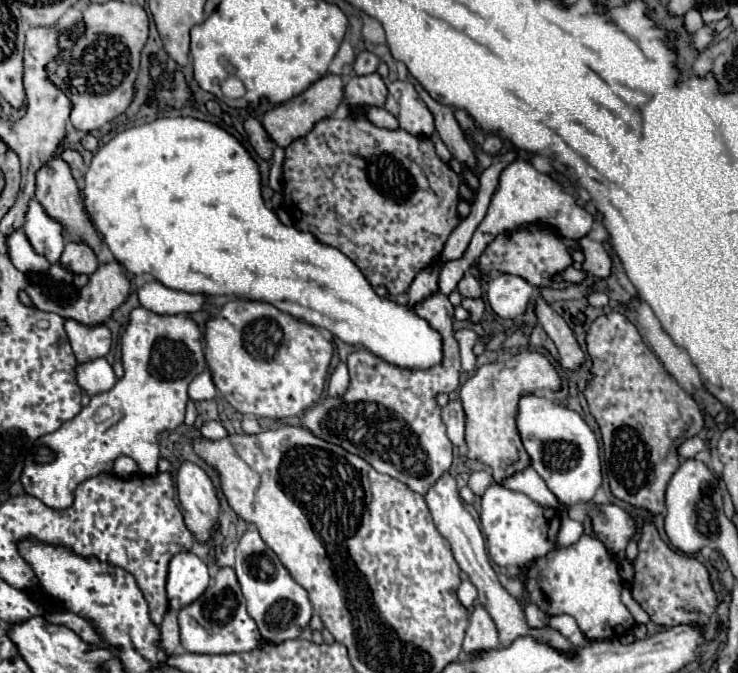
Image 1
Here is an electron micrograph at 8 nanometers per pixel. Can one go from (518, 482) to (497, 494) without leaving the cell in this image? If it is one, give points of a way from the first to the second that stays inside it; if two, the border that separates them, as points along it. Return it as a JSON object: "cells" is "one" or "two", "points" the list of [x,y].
{"cells":"two","points":[[502,483],[506,488],[510,488],[510,490],[526,494],[526,496],[529,496],[534,502],[542,506],[557,508],[563,515]]}

